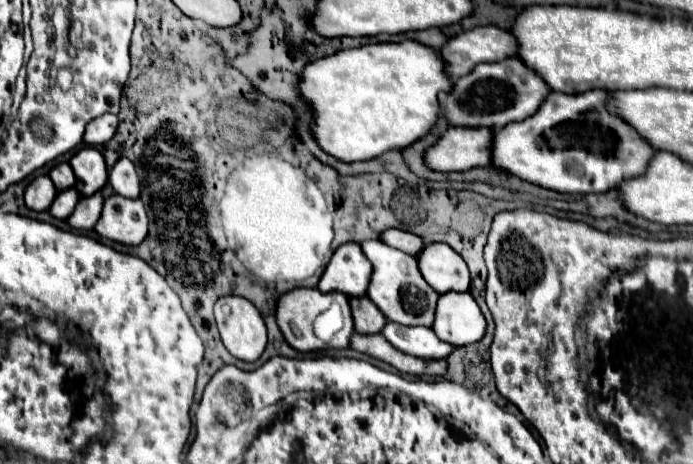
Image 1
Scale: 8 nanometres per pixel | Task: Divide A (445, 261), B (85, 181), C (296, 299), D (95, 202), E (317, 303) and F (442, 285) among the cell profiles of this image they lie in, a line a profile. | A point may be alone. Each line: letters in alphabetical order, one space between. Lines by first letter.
A F
B
C E
D

